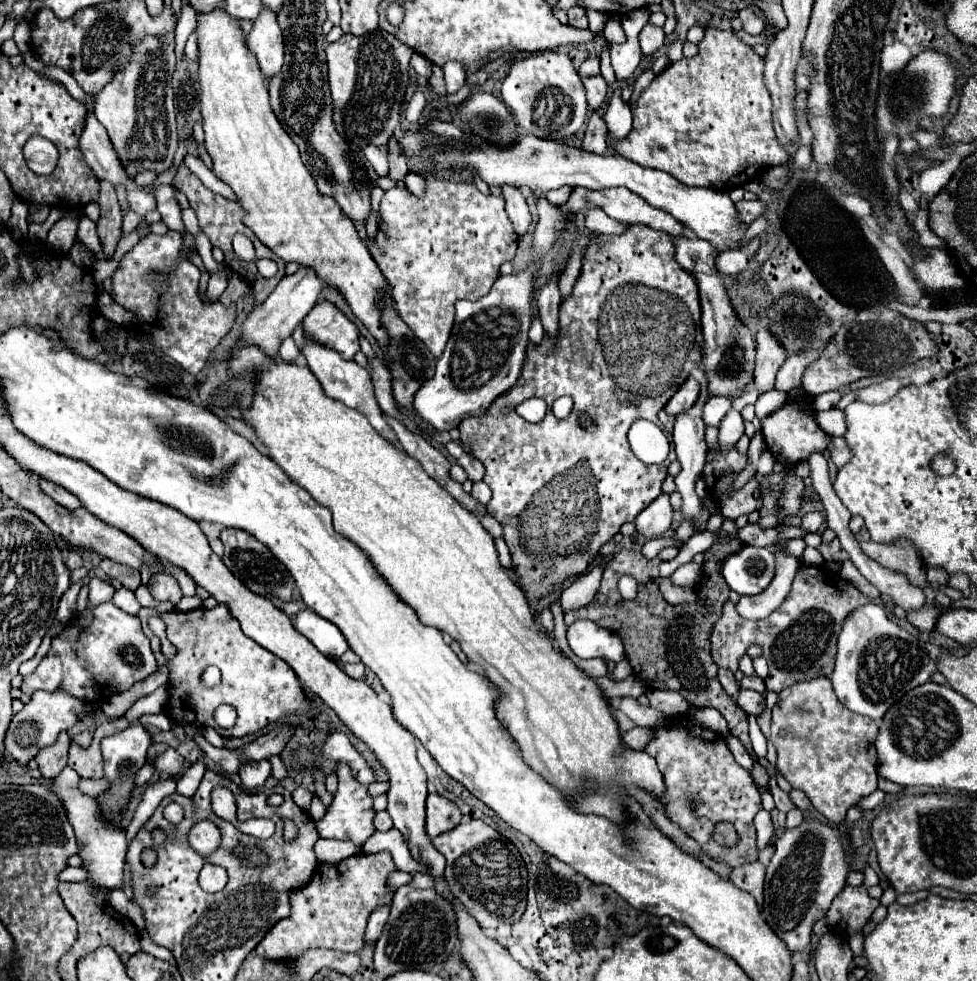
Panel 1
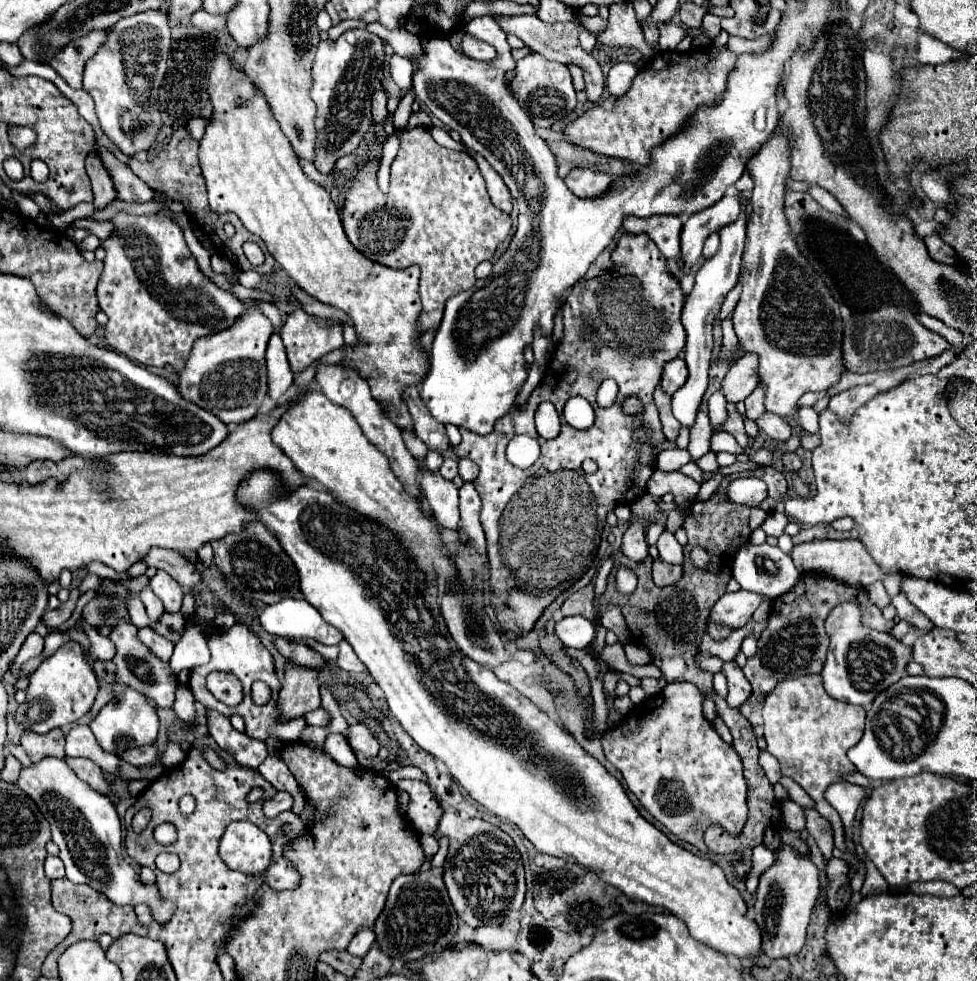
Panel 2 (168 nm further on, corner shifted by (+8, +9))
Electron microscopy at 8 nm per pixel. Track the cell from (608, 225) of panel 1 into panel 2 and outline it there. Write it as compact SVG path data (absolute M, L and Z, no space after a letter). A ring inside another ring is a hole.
M626 216L624 218L624 230L632 234L646 232L658 250L668 260L668 266L672 270L680 270L684 266L680 256L680 232L682 232L682 220L678 216L650 216L650 218L638 218L638 216Z

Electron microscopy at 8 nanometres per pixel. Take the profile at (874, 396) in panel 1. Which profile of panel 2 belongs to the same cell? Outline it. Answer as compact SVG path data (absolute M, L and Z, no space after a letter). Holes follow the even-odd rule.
M862 384L862 386L854 386L848 388L844 392L840 392L838 396L830 398L830 410L834 410L838 416L842 416L842 422L848 422L850 416L854 414L856 408L860 408L862 404L866 404L870 398L874 398L878 394L878 390L872 384Z

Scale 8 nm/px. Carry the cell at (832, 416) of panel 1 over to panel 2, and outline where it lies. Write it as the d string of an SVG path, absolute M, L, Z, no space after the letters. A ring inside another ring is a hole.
M802 406L802 408L800 408L800 422L802 422L802 428L804 428L806 432L816 434L816 432L820 430L818 418L820 418L820 414L818 414L812 406Z

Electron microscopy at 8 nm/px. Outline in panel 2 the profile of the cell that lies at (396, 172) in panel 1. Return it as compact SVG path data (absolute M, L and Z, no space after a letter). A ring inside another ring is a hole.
M378 90L378 94L374 94L374 106L372 106L372 116L376 124L384 124L384 120L388 118L388 110L386 110L386 92Z

